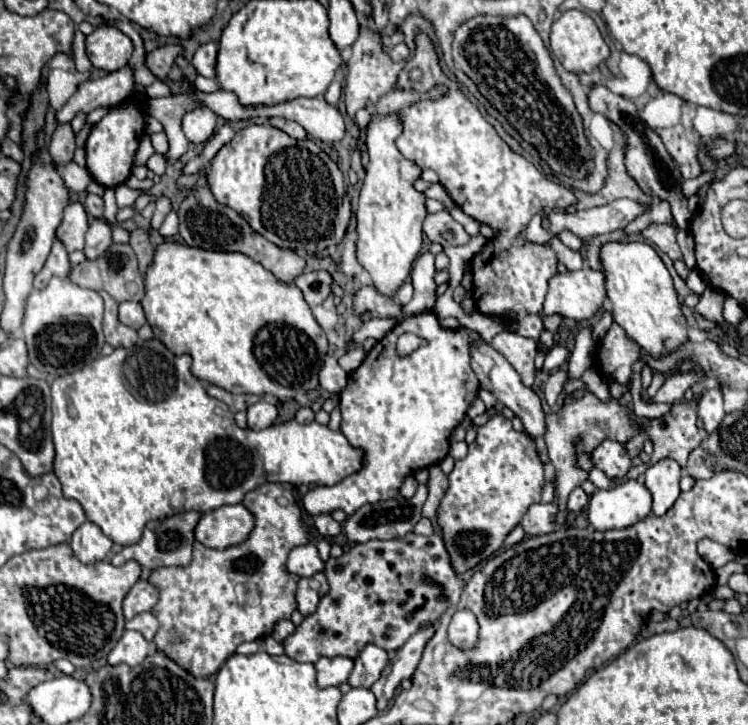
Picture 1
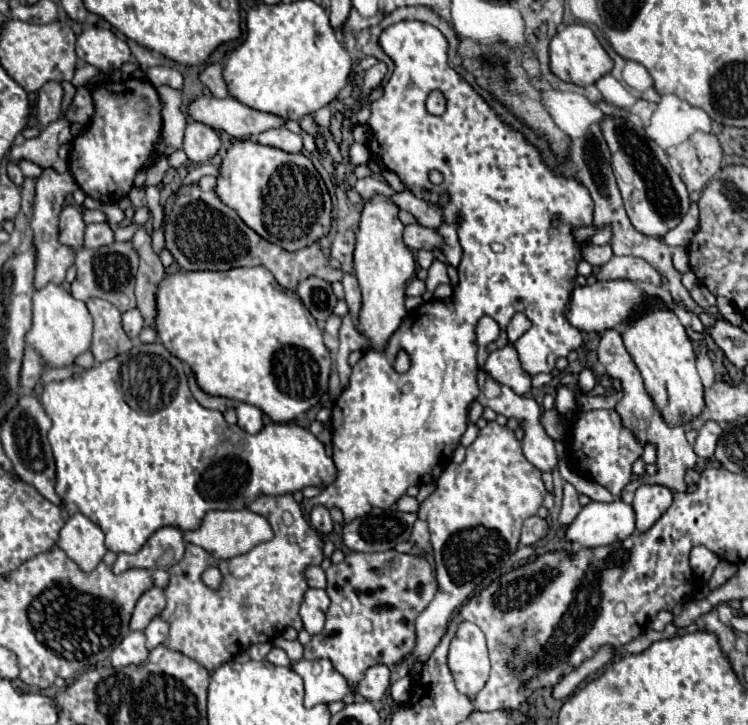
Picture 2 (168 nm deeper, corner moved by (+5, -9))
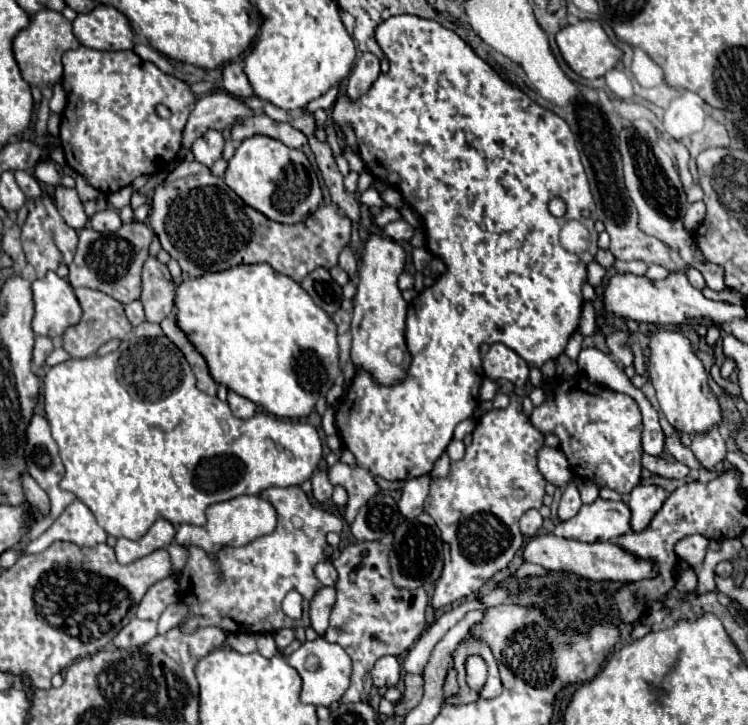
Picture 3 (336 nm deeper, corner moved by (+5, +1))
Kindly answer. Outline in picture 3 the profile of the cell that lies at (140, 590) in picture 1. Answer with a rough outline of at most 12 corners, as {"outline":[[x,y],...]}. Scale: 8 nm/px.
{"outline":[[176,578],[148,588],[136,616],[158,620],[178,594]]}

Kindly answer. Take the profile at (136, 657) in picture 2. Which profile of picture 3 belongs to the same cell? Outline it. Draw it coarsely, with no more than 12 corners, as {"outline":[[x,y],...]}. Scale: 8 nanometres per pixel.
{"outline":[[132,618],[114,638],[116,648],[156,636],[154,620]]}

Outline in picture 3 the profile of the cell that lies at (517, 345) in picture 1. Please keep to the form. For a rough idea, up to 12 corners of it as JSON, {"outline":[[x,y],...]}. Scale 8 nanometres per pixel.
{"outline":[[504,344],[490,346],[482,368],[490,380],[514,386],[528,380],[528,364]]}

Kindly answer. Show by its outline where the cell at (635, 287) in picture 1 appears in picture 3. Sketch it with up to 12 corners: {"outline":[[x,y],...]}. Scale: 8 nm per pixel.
{"outline":[[652,332],[650,382],[678,432],[710,432],[718,400],[690,340]]}

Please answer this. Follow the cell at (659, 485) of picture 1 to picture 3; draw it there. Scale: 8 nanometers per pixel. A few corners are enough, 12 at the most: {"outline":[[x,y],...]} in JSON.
{"outline":[[660,486],[630,492],[632,530],[648,528],[666,500]]}

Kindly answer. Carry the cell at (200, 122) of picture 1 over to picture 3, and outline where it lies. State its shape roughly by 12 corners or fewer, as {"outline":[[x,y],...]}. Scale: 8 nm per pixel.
{"outline":[[208,130],[192,146],[194,158],[212,166],[222,158],[224,136]]}

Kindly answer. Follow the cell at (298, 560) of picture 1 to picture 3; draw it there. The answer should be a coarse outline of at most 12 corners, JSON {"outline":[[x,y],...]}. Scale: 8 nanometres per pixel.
{"outline":[[330,562],[316,566],[316,578],[334,586],[338,572]]}

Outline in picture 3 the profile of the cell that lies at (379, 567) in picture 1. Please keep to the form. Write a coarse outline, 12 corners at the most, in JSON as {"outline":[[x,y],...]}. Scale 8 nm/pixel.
{"outline":[[388,546],[334,560],[324,640],[354,662],[340,704],[366,702],[372,666],[426,630],[424,590],[396,590]]}

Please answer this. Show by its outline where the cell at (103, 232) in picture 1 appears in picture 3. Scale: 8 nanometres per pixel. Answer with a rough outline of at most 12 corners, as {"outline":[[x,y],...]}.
{"outline":[[112,208],[90,218],[96,232],[116,232],[122,220]]}

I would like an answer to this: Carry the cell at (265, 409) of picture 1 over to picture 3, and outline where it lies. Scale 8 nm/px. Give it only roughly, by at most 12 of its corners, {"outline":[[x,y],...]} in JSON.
{"outline":[[228,390],[228,406],[236,418],[250,418],[256,404]]}

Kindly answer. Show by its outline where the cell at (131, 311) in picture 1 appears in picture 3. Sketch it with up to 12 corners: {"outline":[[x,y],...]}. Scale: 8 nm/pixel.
{"outline":[[138,300],[126,304],[126,316],[132,326],[146,320],[144,308]]}

